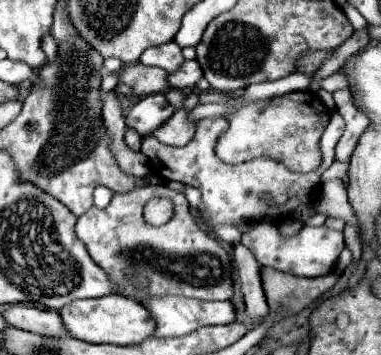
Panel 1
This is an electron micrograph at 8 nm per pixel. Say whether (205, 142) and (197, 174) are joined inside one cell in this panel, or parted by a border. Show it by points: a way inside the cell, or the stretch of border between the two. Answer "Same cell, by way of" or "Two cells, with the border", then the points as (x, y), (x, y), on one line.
Same cell, by way of (203, 174)

